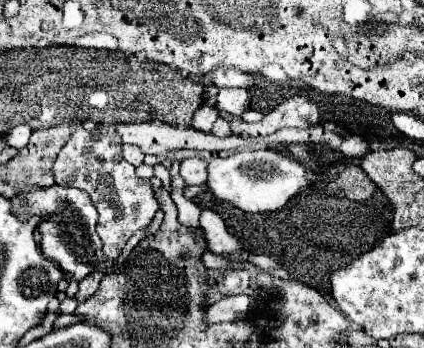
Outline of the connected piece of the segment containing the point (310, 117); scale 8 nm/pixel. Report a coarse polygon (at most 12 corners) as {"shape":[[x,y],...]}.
{"shape":[[290,97],[260,123],[230,119],[236,135],[266,137],[282,127],[318,125],[320,109]]}

